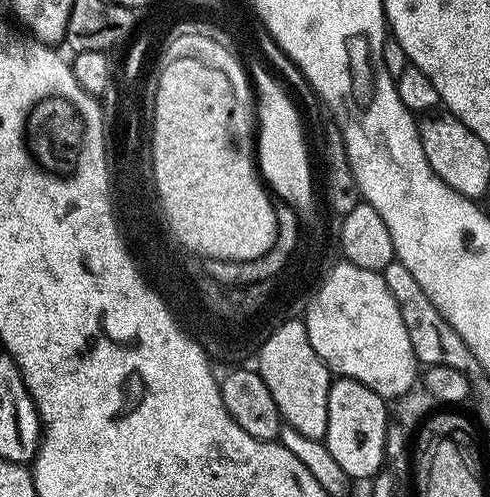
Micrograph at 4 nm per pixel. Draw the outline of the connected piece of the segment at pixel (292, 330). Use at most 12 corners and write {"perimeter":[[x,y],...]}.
{"perimeter":[[304,319],[256,349],[282,421],[324,441],[331,373]]}

